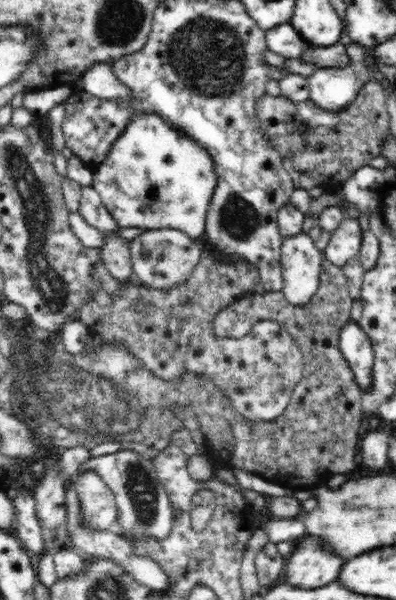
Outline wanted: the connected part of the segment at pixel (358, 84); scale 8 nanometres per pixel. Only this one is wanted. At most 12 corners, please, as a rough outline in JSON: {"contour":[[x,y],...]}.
{"contour":[[352,43],[350,64],[308,76],[310,99],[330,112],[345,109],[368,81],[365,54]]}

